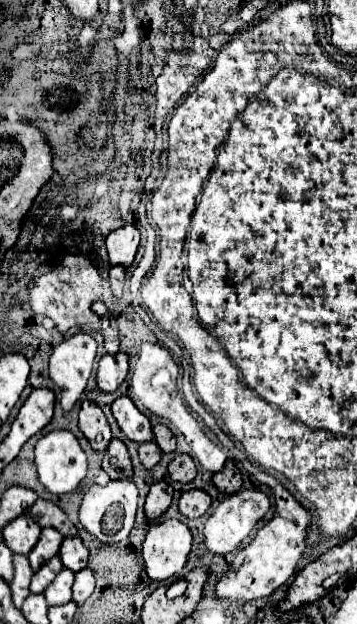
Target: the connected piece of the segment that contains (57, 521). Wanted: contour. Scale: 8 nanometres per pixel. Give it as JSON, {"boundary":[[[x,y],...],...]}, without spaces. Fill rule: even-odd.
{"boundary":[[[39,498],[39,500],[31,506],[29,512],[35,516],[35,520],[39,522],[41,528],[47,528],[47,526],[57,528],[63,536],[75,536],[75,534],[77,534],[77,528],[75,528],[75,524],[67,518],[67,514],[65,514],[57,504],[53,504],[53,502],[49,502],[49,500]]]}

